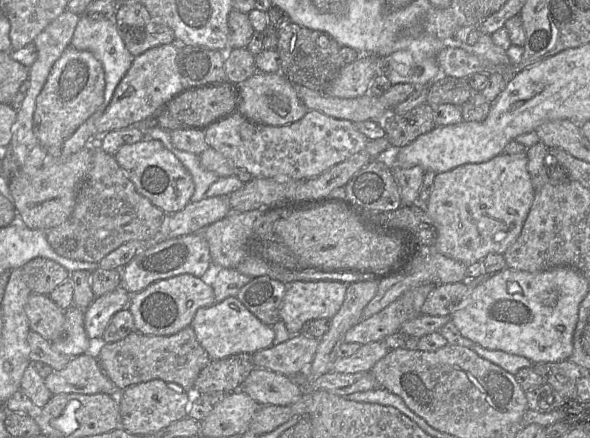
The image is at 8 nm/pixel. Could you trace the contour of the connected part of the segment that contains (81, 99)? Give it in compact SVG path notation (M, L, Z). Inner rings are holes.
M70 44L54 63L44 87L36 99L33 132L49 156L60 158L65 141L102 106L104 91L105 75L101 62L91 52L77 50Z

